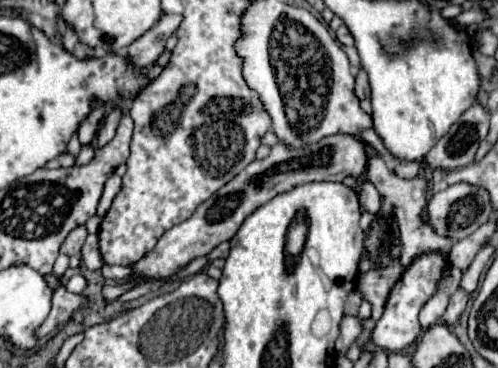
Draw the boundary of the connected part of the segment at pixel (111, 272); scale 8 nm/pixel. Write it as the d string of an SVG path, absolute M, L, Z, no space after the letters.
M104 264L100 268L100 272L102 272L102 276L106 280L122 280L132 272L132 266L110 266L110 264Z

